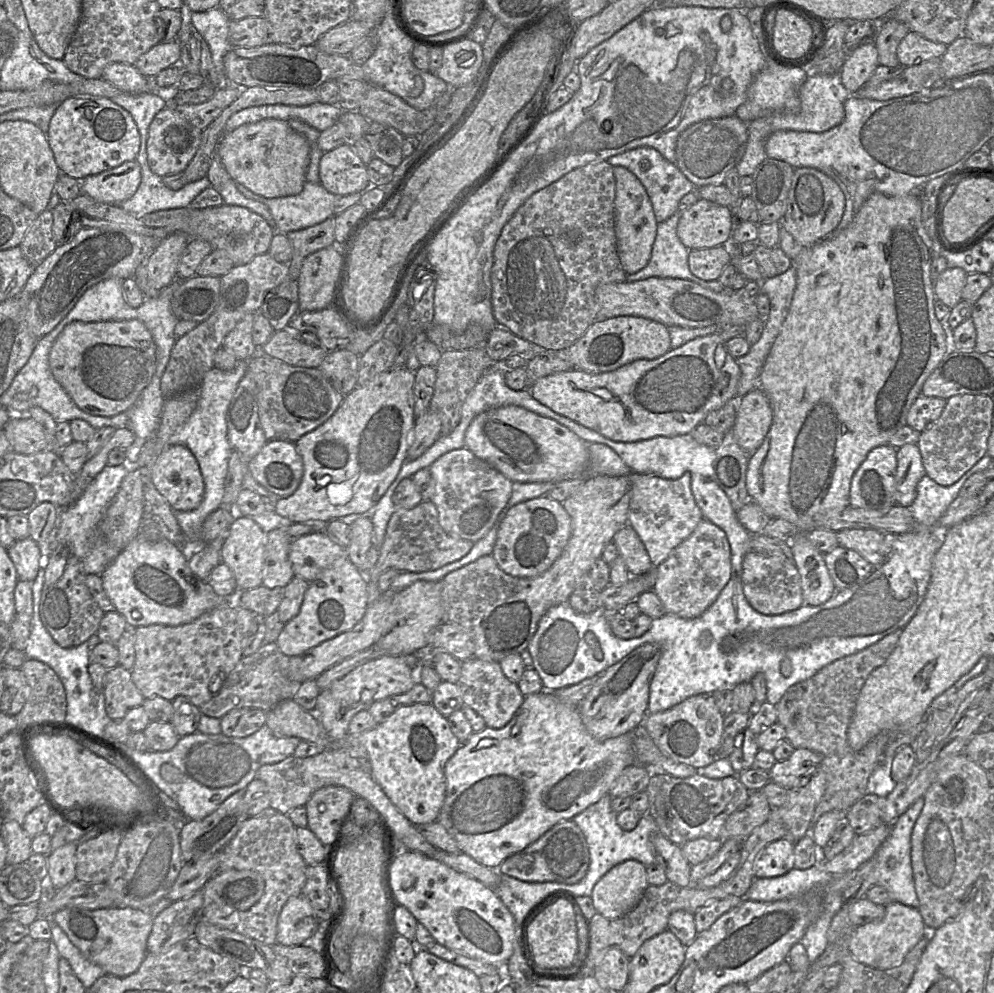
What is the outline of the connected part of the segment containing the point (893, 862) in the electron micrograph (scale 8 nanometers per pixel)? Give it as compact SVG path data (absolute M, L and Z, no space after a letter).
M919 798L890 827L888 837L876 850L874 868L868 876L868 884L880 885L888 890L895 902L918 909L919 900L915 890L911 864L911 835L913 827L923 809L924 799Z

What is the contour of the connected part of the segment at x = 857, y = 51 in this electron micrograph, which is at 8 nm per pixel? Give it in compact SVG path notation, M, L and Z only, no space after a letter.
M865 40L849 52L839 71L841 82L854 95L866 85L878 66L878 51L874 41Z

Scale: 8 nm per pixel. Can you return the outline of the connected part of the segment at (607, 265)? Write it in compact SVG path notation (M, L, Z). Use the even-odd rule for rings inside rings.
M600 161L571 170L557 181L533 193L515 211L503 226L493 249L493 264L490 274L492 287L491 301L497 327L504 327L516 336L537 344L546 350L564 350L576 342L596 322L597 313L599 312L599 306L595 299L596 289L603 284L623 282L627 276L621 267L616 251L614 197L615 179L613 166L607 161Z

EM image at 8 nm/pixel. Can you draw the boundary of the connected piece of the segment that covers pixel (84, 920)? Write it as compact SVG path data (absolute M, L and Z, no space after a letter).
M131 907L97 910L65 908L50 917L50 921L60 926L85 958L99 965L105 974L117 977L131 975L140 967L147 954L153 919L146 911Z

